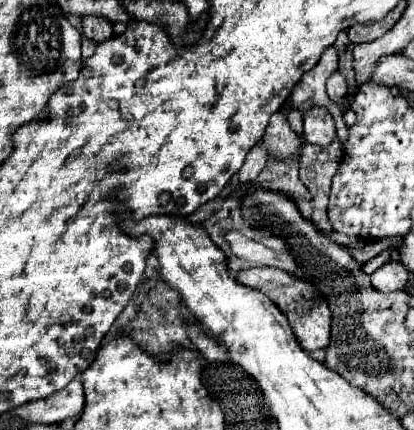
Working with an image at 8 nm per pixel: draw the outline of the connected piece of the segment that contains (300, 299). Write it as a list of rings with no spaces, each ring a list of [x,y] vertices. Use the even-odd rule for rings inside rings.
[[[251,268],[251,270],[243,270],[237,276],[237,282],[257,288],[261,290],[273,304],[277,304],[281,308],[281,312],[287,316],[299,344],[303,346],[303,350],[307,352],[315,352],[315,350],[323,350],[329,344],[329,330],[331,330],[331,314],[329,314],[329,306],[323,300],[323,296],[305,280],[299,280],[291,274],[287,274],[285,270],[279,268]]]

